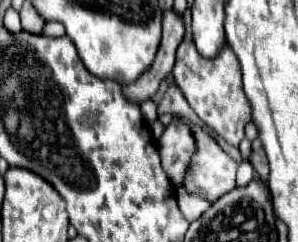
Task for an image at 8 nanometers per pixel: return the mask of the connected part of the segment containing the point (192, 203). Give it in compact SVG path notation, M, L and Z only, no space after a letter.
M183 187L177 189L177 197L179 197L179 209L181 209L183 217L185 217L189 223L195 221L205 209L211 207L209 201L205 201L205 199L201 199L201 197L197 197L197 195L187 193Z

